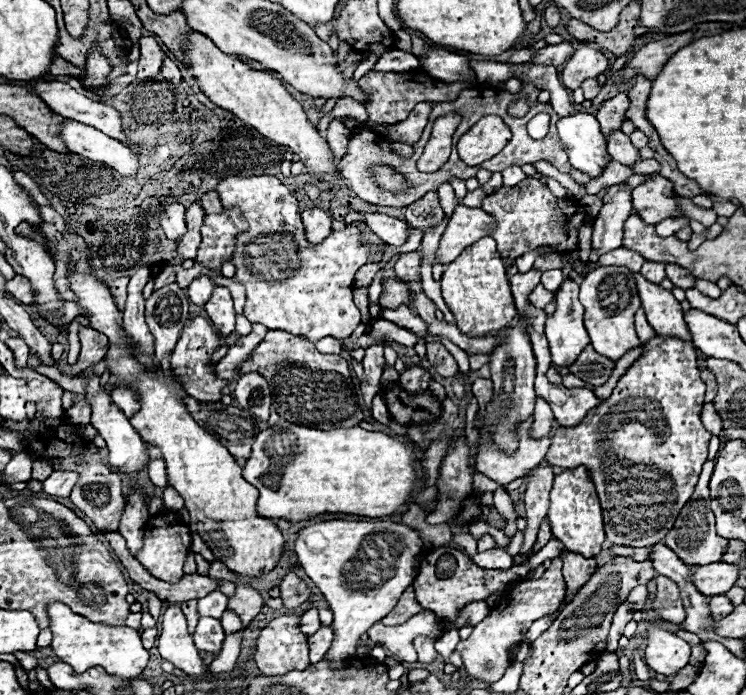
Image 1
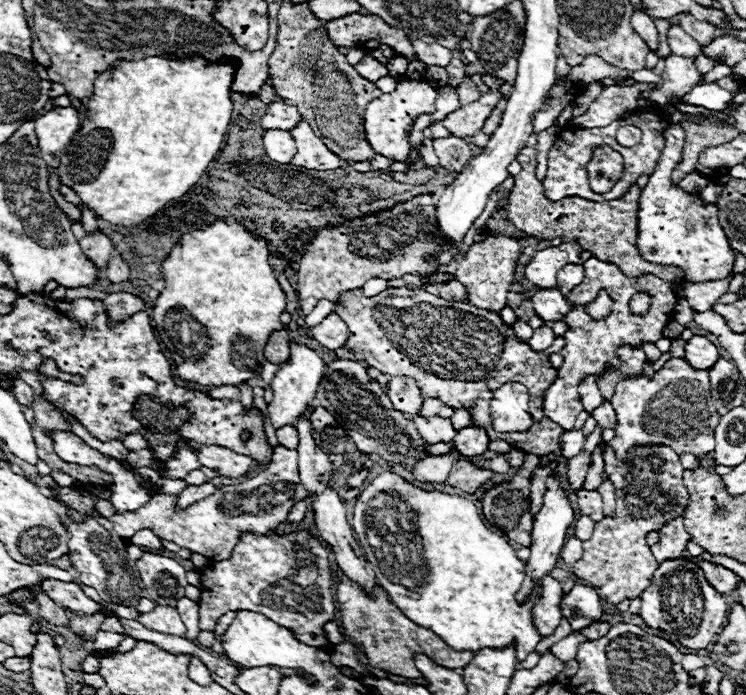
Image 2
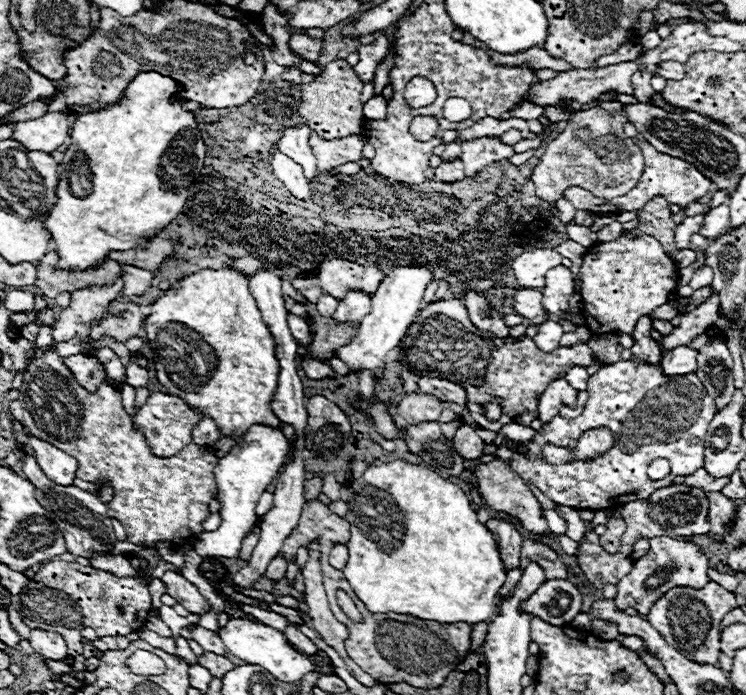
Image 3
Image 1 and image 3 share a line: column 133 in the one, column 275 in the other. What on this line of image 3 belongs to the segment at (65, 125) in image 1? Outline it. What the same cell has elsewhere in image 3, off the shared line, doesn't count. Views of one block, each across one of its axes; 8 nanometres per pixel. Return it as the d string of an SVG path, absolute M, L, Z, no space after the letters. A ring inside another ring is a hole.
M276 150L272 154L272 172L276 174L278 180L284 182L284 186L300 200L308 200L310 188L308 188L308 180L302 172L302 166L298 166L292 158L288 158L286 154L282 154L280 150Z

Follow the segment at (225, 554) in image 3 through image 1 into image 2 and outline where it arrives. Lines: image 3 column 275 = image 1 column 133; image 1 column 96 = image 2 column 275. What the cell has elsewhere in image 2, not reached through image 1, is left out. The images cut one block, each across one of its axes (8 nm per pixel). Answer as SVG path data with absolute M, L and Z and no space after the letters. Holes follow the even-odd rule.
M294 342L290 344L290 360L286 364L280 364L280 370L276 372L276 376L272 380L274 398L268 404L268 420L274 428L294 426L294 422L298 422L304 416L306 408L316 398L316 390L318 390L324 366L326 366L324 360L314 350L310 350L306 346L296 346Z

